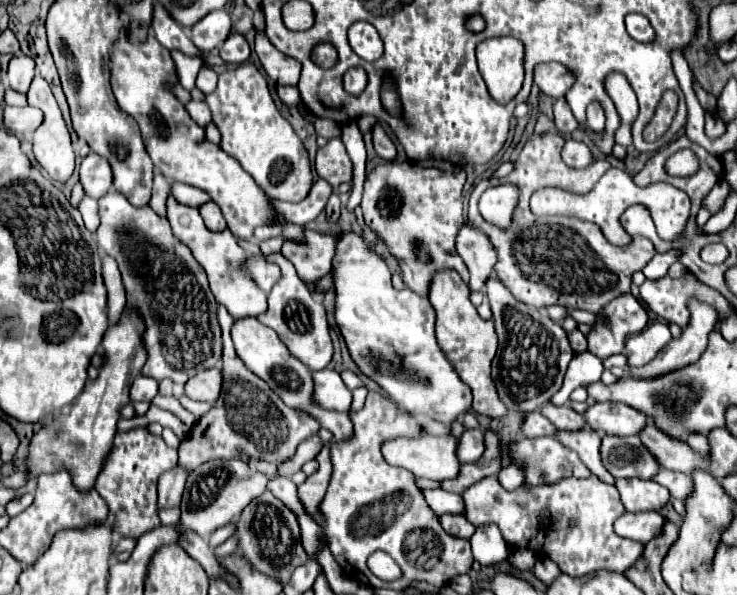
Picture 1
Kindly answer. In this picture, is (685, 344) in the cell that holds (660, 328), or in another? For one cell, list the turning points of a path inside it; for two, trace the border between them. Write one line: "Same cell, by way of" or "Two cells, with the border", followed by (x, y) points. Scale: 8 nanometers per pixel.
Two cells, with the border (627, 369), (646, 366), (648, 363), (650, 363), (650, 361), (653, 361), (656, 358), (656, 355), (670, 342), (670, 339), (673, 338)

